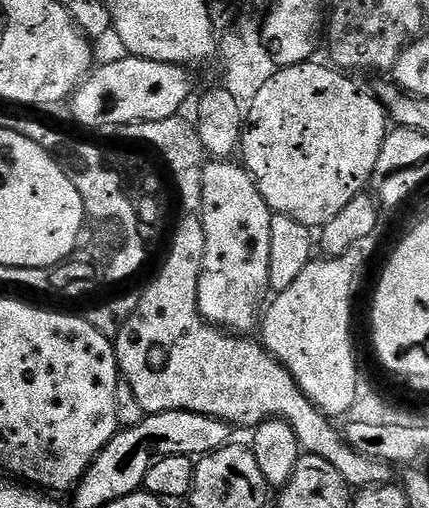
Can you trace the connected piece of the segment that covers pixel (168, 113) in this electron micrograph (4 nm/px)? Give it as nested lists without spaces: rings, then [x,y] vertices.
[[[136,55],[123,58],[93,66],[70,96],[73,117],[84,127],[100,129],[177,118],[180,106],[192,95],[192,75],[188,72],[191,70],[179,63],[139,59]]]

